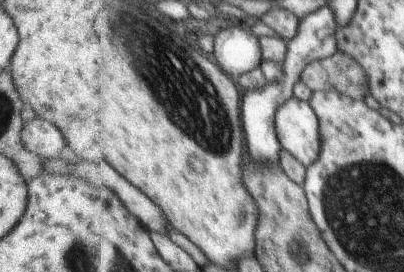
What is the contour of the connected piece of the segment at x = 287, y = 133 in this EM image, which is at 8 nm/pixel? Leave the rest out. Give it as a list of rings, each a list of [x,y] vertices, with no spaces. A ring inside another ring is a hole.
[[[294,96],[278,108],[275,127],[281,145],[306,168],[321,155],[321,122],[311,103]]]

